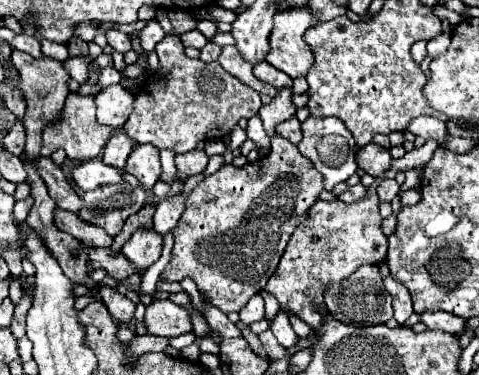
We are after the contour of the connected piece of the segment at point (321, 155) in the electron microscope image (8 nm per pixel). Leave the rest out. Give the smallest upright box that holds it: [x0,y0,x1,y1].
[299,116,357,192]

